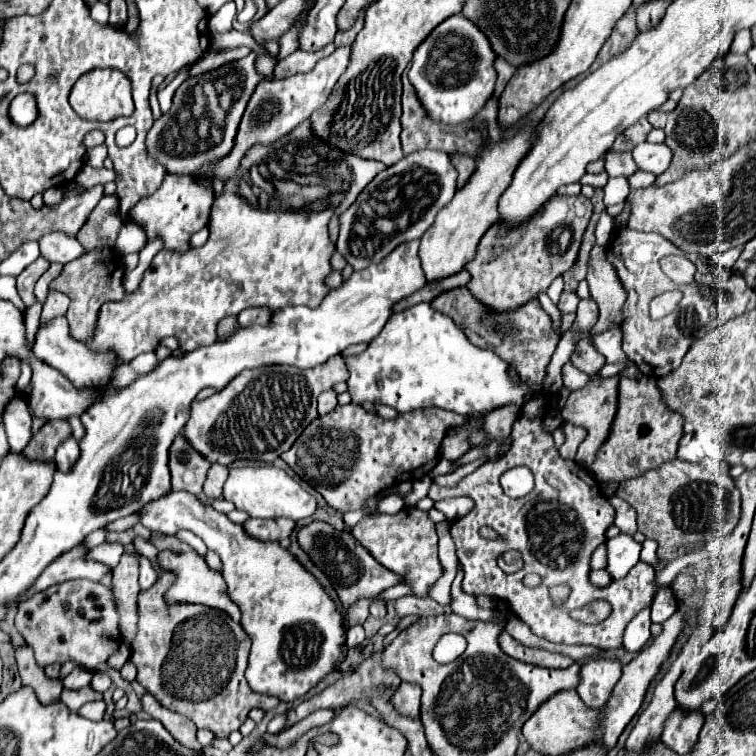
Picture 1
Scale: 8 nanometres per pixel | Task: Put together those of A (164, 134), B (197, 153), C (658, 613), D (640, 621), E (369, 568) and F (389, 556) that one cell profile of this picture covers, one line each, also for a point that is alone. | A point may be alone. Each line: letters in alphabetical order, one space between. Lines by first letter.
A B
C
D
E
F

